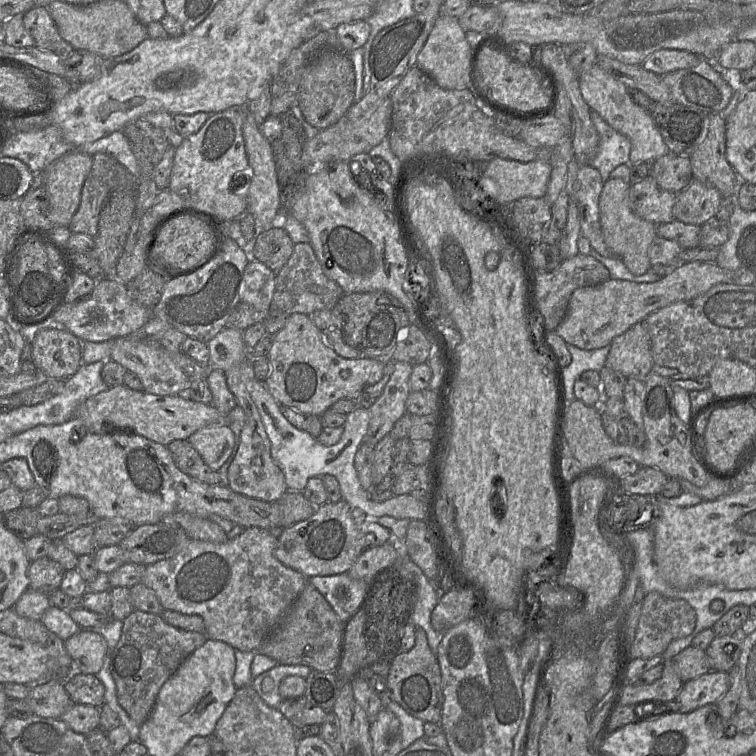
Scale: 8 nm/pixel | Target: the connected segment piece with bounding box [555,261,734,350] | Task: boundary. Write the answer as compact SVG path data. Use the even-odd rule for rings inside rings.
M696 261L677 263L669 275L652 283L609 279L593 286L580 287L573 291L566 315L555 332L566 343L580 349L599 349L610 345L615 337L661 308L695 299L718 284L733 283L733 275L715 262Z

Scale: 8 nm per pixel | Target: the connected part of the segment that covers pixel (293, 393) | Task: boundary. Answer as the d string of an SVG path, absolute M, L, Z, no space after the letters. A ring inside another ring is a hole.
M308 314L288 316L285 326L272 337L268 359L271 373L264 385L282 406L321 416L340 399L358 400L364 389L384 376L385 360L347 359L338 355Z

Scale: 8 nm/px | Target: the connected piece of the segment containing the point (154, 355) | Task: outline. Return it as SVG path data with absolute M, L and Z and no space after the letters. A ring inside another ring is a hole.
M120 337L112 341L110 359L122 365L127 371L136 374L143 390L155 395L177 395L190 387L190 378L173 362L158 342L142 342Z

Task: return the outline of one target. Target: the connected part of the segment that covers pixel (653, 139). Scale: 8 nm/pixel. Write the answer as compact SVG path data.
M598 64L581 74L578 81L583 99L590 109L596 111L614 130L630 140L629 165L643 161L655 161L669 152L649 111L633 101L630 90L625 84L616 80Z

